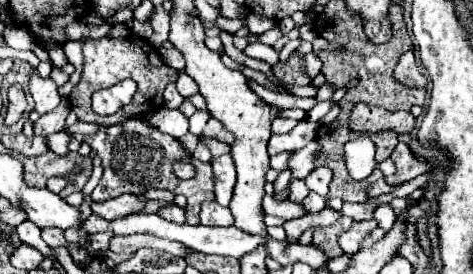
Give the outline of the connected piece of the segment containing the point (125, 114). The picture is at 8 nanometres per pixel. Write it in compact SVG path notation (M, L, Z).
M129 36L126 38L99 38L99 40L87 40L83 44L83 56L85 56L85 66L83 66L83 74L79 84L75 86L75 90L69 94L69 104L71 110L77 114L77 118L81 122L93 122L99 126L111 126L107 116L99 116L91 112L91 94L103 88L109 88L125 78L131 78L137 82L137 92L131 100L131 104L127 108L123 108L121 112L115 114L115 124L125 122L133 116L139 114L147 114L149 110L159 110L163 106L163 90L169 82L177 80L177 72L167 66L155 48L151 48L151 44L139 36Z

